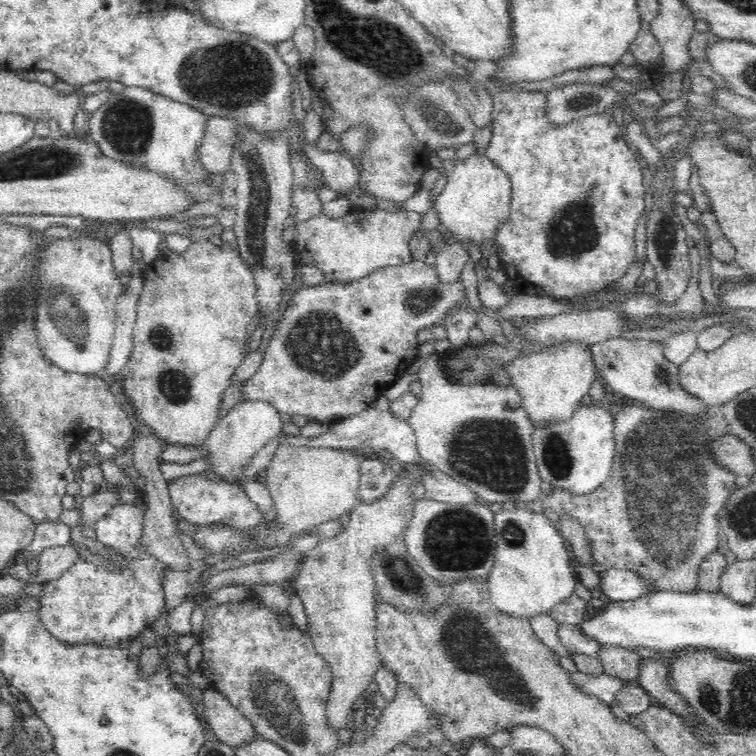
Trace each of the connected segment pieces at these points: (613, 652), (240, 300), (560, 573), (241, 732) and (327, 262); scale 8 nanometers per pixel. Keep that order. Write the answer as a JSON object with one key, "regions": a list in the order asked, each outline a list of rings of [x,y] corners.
{"regions":[[[[600,646],[598,658],[602,661],[606,674],[619,678],[628,685],[638,684],[642,657],[634,651],[619,646]]],[[[198,240],[192,244],[181,254],[171,255],[166,259],[156,259],[152,263],[145,266],[145,270],[141,274],[143,278],[143,290],[140,294],[140,300],[136,306],[136,322],[134,322],[134,351],[126,368],[122,372],[124,381],[120,381],[123,387],[123,395],[126,395],[131,404],[134,406],[137,421],[151,426],[153,433],[157,438],[167,444],[182,444],[199,446],[203,445],[212,433],[219,420],[219,412],[221,409],[222,398],[224,392],[231,386],[232,376],[236,372],[236,368],[240,366],[246,354],[249,353],[248,343],[254,322],[258,318],[259,312],[258,301],[256,300],[256,283],[252,276],[250,268],[243,258],[239,256],[236,249],[220,246],[217,241]]],[[[507,505],[494,514],[497,538],[493,569],[486,581],[491,603],[500,612],[530,620],[552,611],[579,590],[578,578],[568,562],[570,547],[561,535],[556,519],[521,505]]],[[[208,688],[204,694],[205,706],[201,718],[218,740],[236,749],[262,737],[248,717],[232,706],[221,692]]],[[[379,208],[365,210],[347,213],[341,218],[329,218],[320,213],[297,224],[298,235],[292,244],[295,260],[320,269],[328,283],[350,284],[376,269],[412,261],[410,238],[419,230],[421,217],[422,214],[403,208],[395,213]]]]}

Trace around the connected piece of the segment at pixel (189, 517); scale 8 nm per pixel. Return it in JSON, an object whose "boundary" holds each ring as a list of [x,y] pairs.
{"boundary":[[[205,473],[178,477],[169,482],[171,504],[178,518],[200,527],[209,524],[224,524],[236,531],[250,531],[262,520],[264,513],[246,495],[240,485],[222,481],[220,478],[206,475]]]}

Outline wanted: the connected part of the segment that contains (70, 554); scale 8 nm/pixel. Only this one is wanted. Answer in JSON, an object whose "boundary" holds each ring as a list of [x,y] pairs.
{"boundary":[[[68,543],[66,546],[52,546],[46,548],[42,554],[38,556],[38,570],[34,576],[34,582],[48,582],[60,578],[68,570],[74,566],[74,562],[80,557],[78,549]]]}

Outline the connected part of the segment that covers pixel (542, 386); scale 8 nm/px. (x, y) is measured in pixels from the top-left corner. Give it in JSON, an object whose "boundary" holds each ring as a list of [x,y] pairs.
{"boundary":[[[563,343],[549,347],[536,354],[523,354],[506,368],[511,385],[522,396],[533,429],[572,419],[584,396],[589,395],[593,382],[599,378],[590,345]]]}

